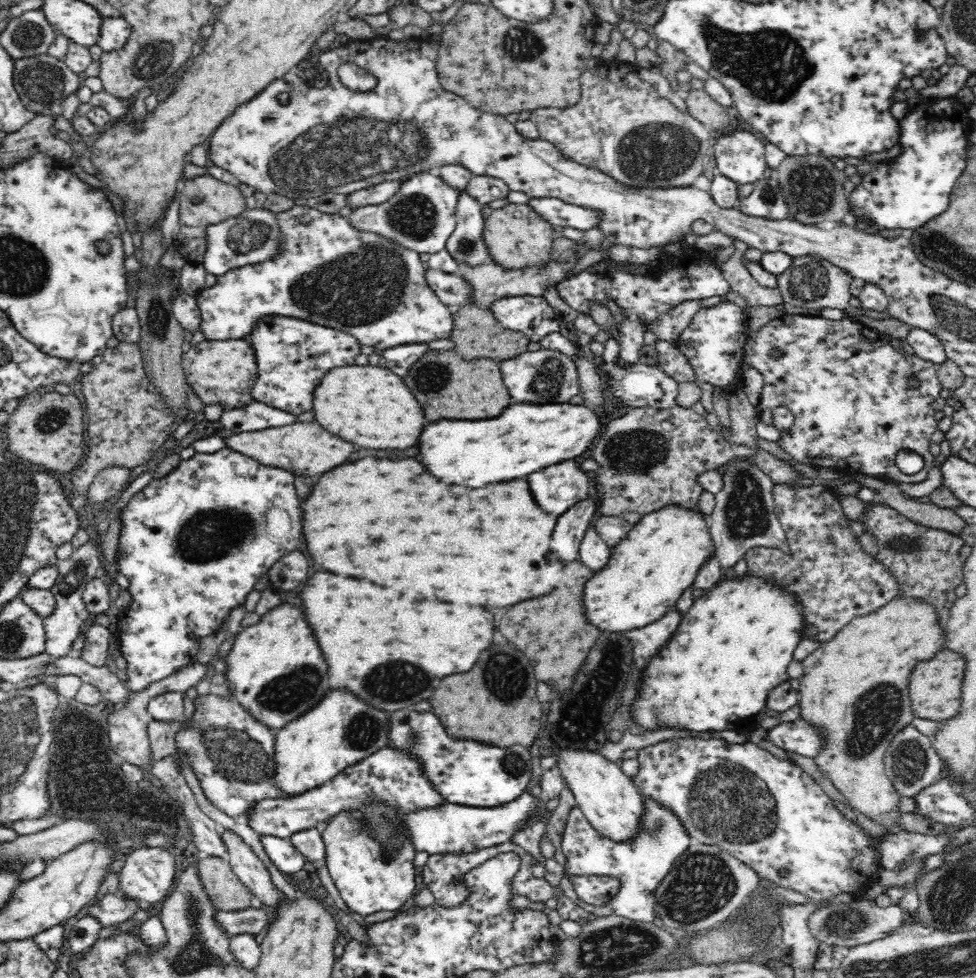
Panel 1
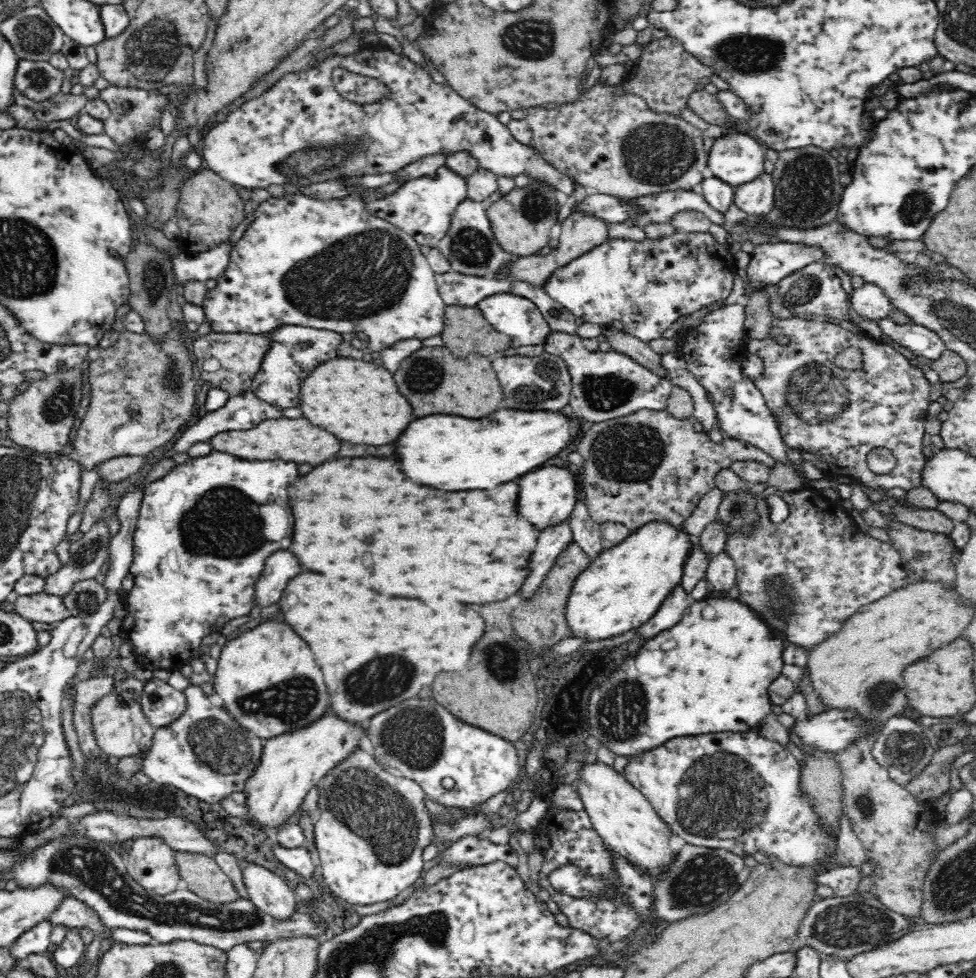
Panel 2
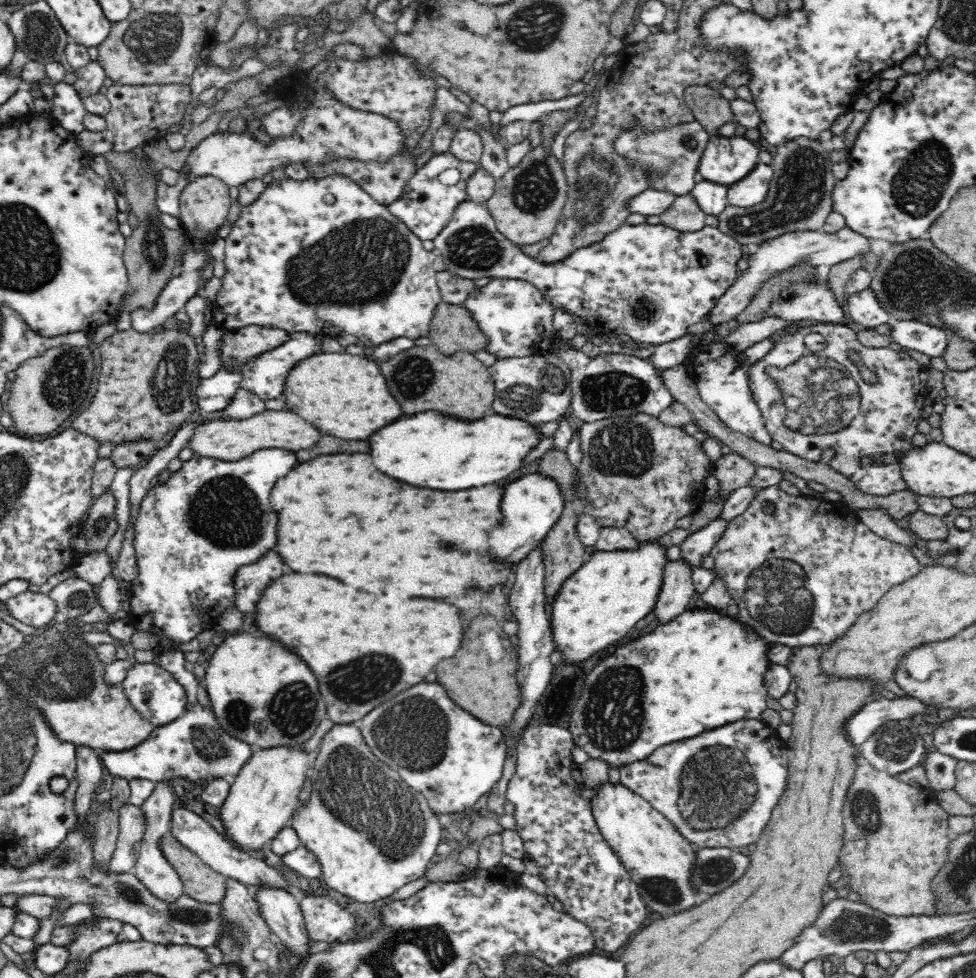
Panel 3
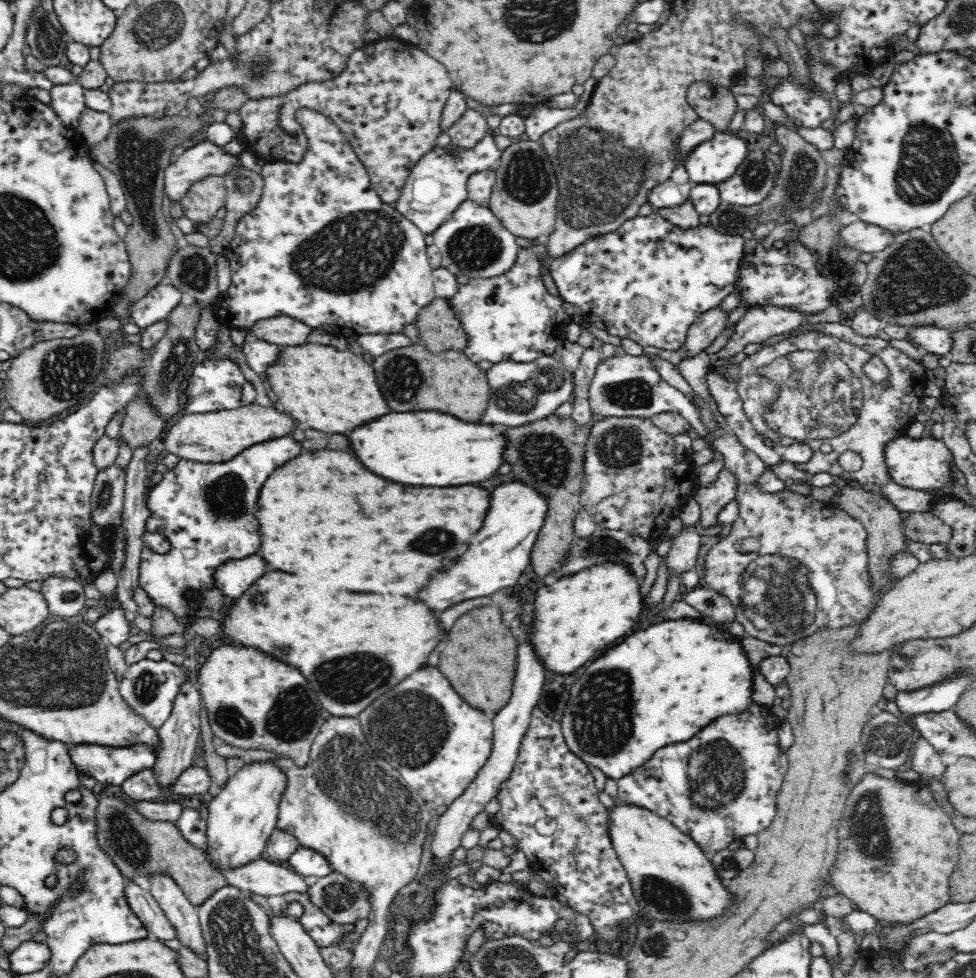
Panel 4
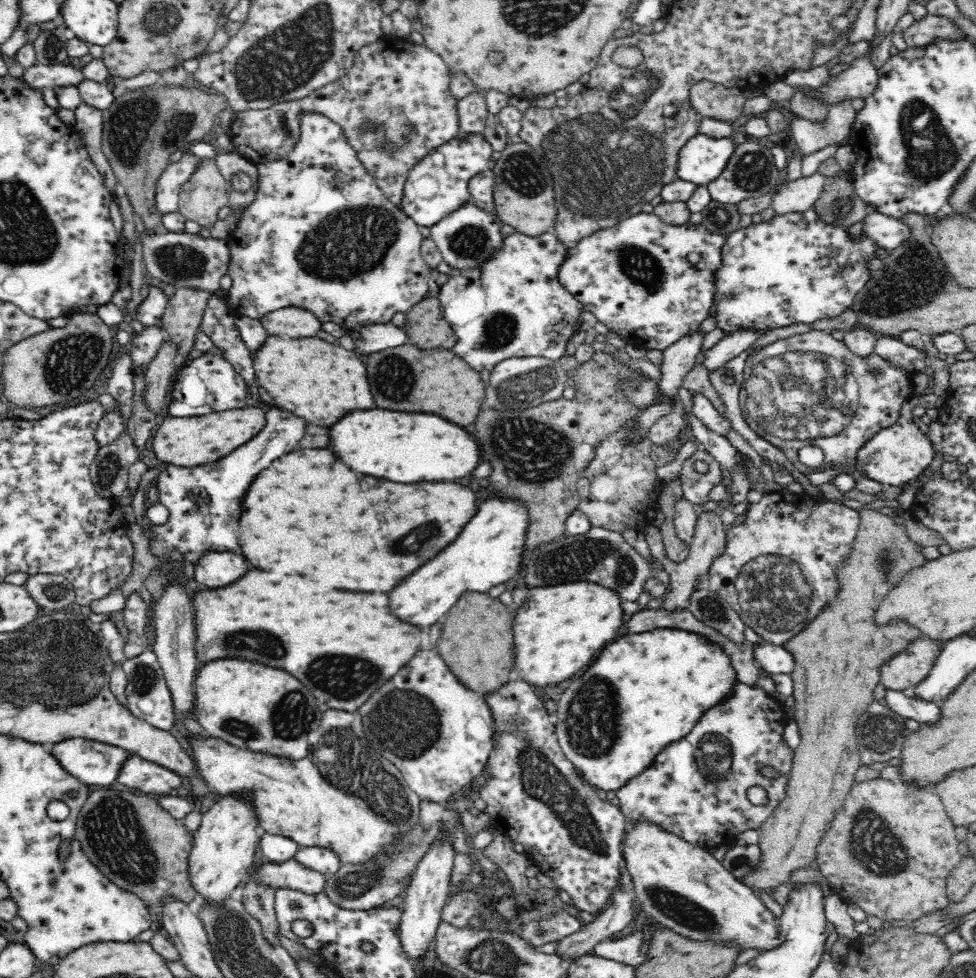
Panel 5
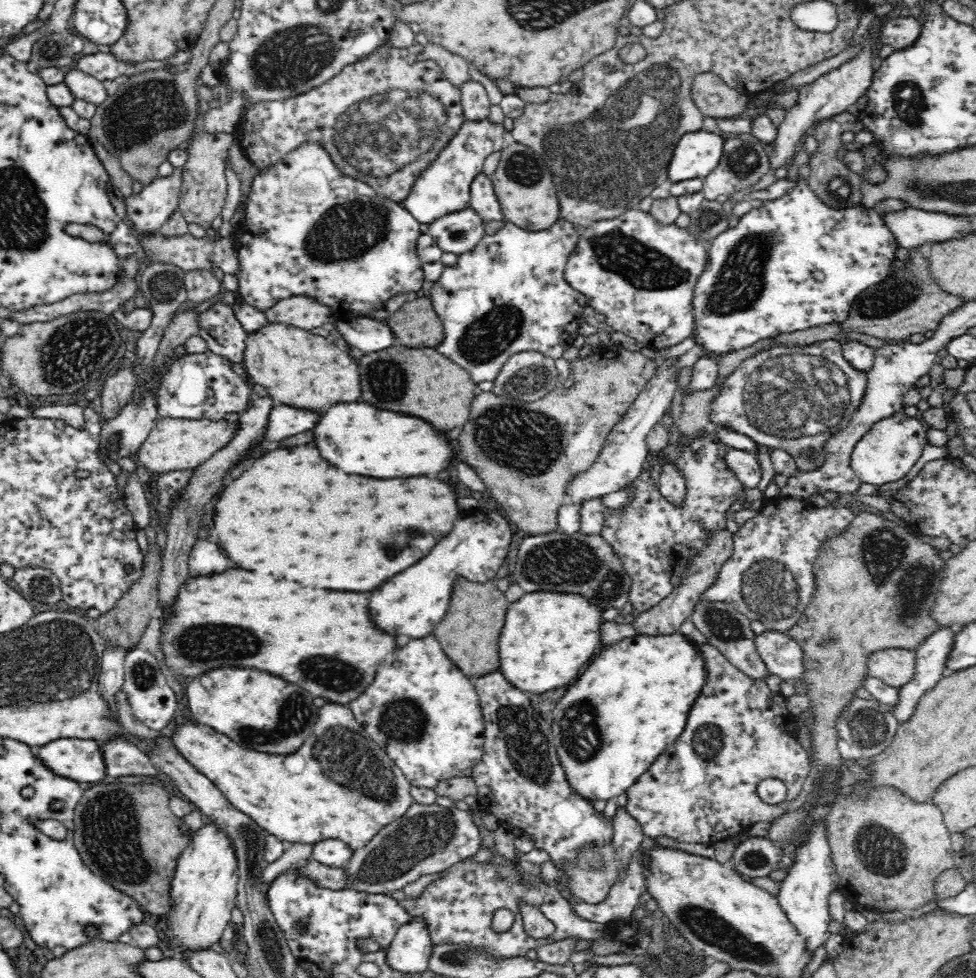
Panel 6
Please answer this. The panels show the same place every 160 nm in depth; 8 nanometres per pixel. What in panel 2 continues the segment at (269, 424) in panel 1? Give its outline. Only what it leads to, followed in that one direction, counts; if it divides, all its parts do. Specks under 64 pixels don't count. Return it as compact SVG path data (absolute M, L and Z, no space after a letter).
M251 390L243 392L241 395L229 397L226 404L218 410L208 412L203 417L196 417L193 422L189 423L183 431L176 446L165 456L172 457L178 452L187 452L194 444L198 442L209 442L216 434L220 432L232 432L232 430L251 430L256 428L264 420L280 420L282 411L265 400L258 398Z

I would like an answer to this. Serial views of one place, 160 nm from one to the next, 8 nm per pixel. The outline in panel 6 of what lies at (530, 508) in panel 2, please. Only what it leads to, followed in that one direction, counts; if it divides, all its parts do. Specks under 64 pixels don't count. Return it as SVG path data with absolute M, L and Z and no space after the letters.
M492 508L462 516L462 520L454 524L452 532L440 540L440 544L436 544L436 548L432 548L424 560L392 576L392 580L372 592L370 614L376 626L386 632L392 630L396 636L408 638L424 638L430 634L444 618L458 578L478 583L494 581L498 570L506 563L508 547L516 536L508 521L503 511Z

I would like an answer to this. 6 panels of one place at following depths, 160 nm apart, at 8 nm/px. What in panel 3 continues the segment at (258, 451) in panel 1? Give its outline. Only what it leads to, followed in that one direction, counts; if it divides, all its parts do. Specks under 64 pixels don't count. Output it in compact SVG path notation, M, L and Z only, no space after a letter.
M266 409L250 420L214 420L210 424L198 425L189 448L196 456L212 459L238 461L264 449L284 448L284 450L310 450L320 440L320 432L296 416L294 412Z

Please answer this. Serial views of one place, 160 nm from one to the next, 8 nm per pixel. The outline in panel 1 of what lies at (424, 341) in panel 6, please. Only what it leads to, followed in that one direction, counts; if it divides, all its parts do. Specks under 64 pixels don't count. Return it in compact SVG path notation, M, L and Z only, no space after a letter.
M466 304L461 306L458 312L453 314L454 332L452 332L452 342L456 344L454 350L462 354L466 360L474 358L492 358L492 360L508 360L523 352L528 351L530 340L521 332L504 328L491 309L482 309L476 305Z

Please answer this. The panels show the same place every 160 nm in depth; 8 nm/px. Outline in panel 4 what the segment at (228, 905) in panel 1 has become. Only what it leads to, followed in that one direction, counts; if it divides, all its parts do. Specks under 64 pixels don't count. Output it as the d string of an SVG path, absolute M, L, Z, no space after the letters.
M124 795L100 798L95 815L99 845L119 868L125 880L163 872L180 885L188 901L195 906L204 904L216 890L228 884L220 870L211 866L208 854L192 846L175 823L150 821L142 817L132 805L126 805Z

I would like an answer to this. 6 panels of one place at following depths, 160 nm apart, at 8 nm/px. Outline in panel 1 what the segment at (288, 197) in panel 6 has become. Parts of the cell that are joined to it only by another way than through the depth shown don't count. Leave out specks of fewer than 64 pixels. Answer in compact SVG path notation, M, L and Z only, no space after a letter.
M293 205L290 210L286 212L277 213L278 225L282 230L282 253L275 259L269 260L261 264L247 264L242 267L238 267L226 272L226 274L217 276L217 282L215 285L204 288L197 297L196 303L198 303L198 309L200 309L200 326L198 331L202 332L205 340L236 340L244 339L247 337L256 320L260 316L280 315L280 316L295 316L302 320L310 320L314 324L322 324L328 328L335 328L342 332L347 332L357 338L360 344L364 346L374 346L374 348L380 348L380 350L386 350L386 348L394 348L401 344L412 344L412 342L432 342L432 340L444 340L444 338L450 338L452 330L454 330L454 320L452 312L448 309L448 306L444 304L437 294L426 283L426 263L420 260L418 253L408 250L404 247L392 243L392 241L376 234L358 231L353 228L347 218L342 218L337 214L323 214L322 212L304 206Z

